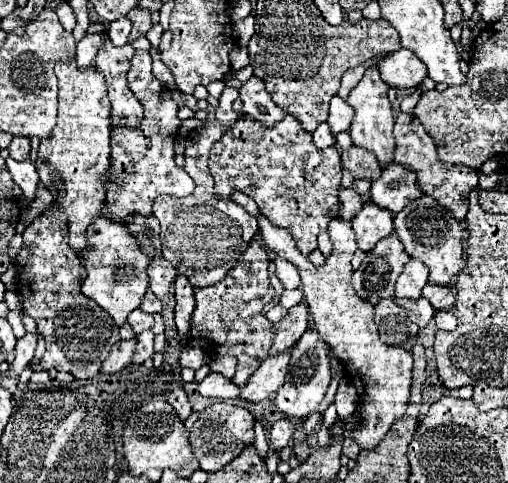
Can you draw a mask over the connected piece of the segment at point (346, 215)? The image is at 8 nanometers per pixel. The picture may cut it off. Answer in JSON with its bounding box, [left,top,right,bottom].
[340,188,362,222]

